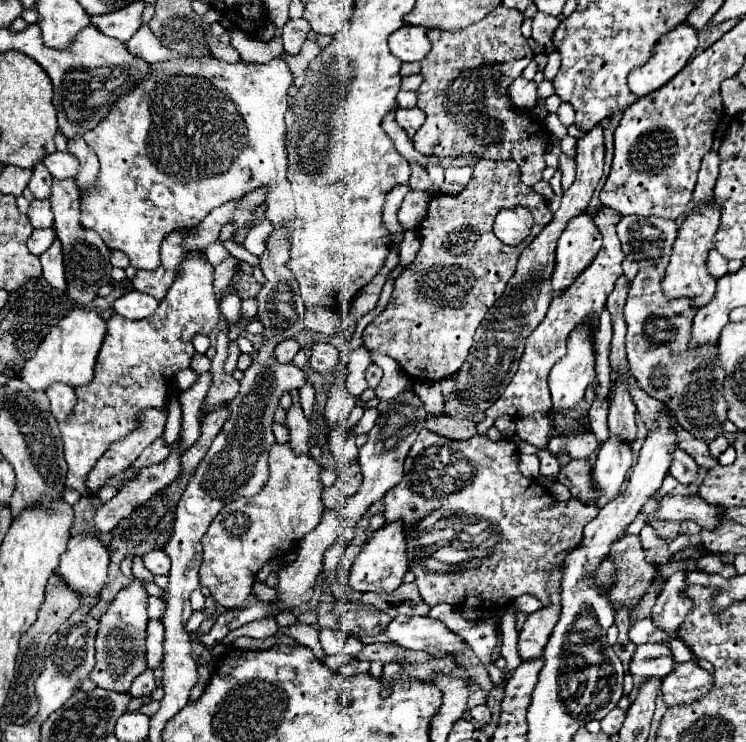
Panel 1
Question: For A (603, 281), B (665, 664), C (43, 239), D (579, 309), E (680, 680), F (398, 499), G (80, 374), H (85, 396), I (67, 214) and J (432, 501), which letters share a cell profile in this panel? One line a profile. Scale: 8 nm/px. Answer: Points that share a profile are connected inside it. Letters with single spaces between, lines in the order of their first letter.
A D
B
C
E
F J
G
H
I

